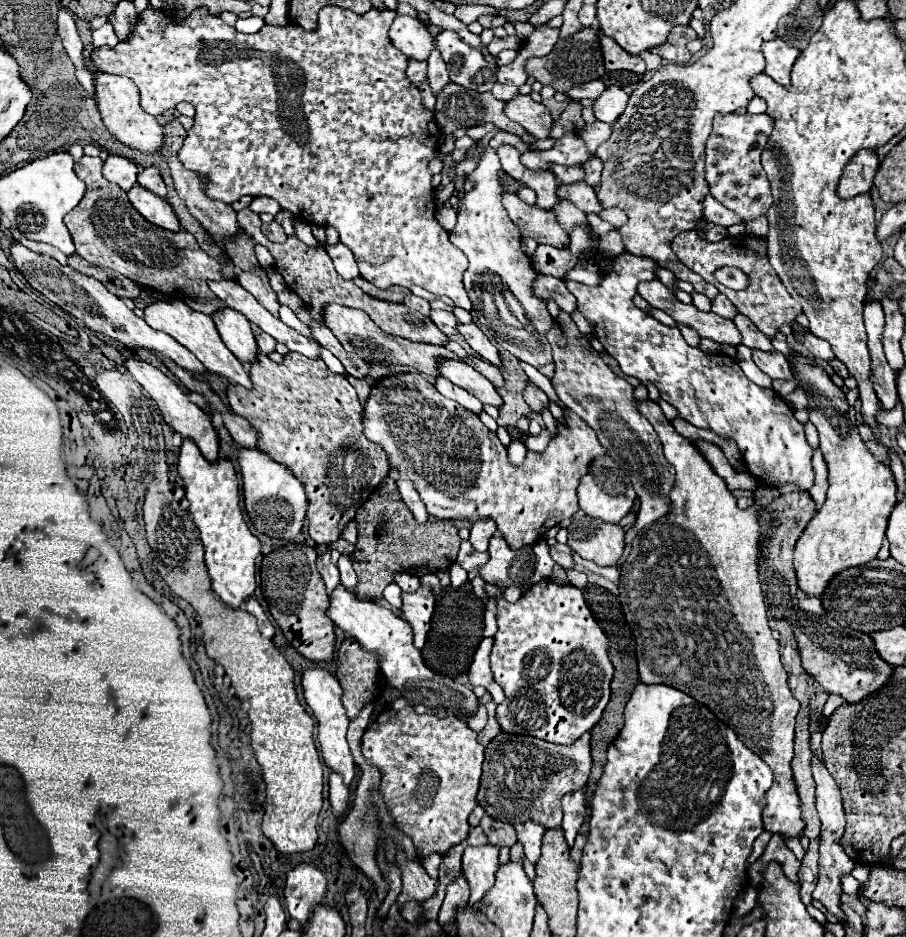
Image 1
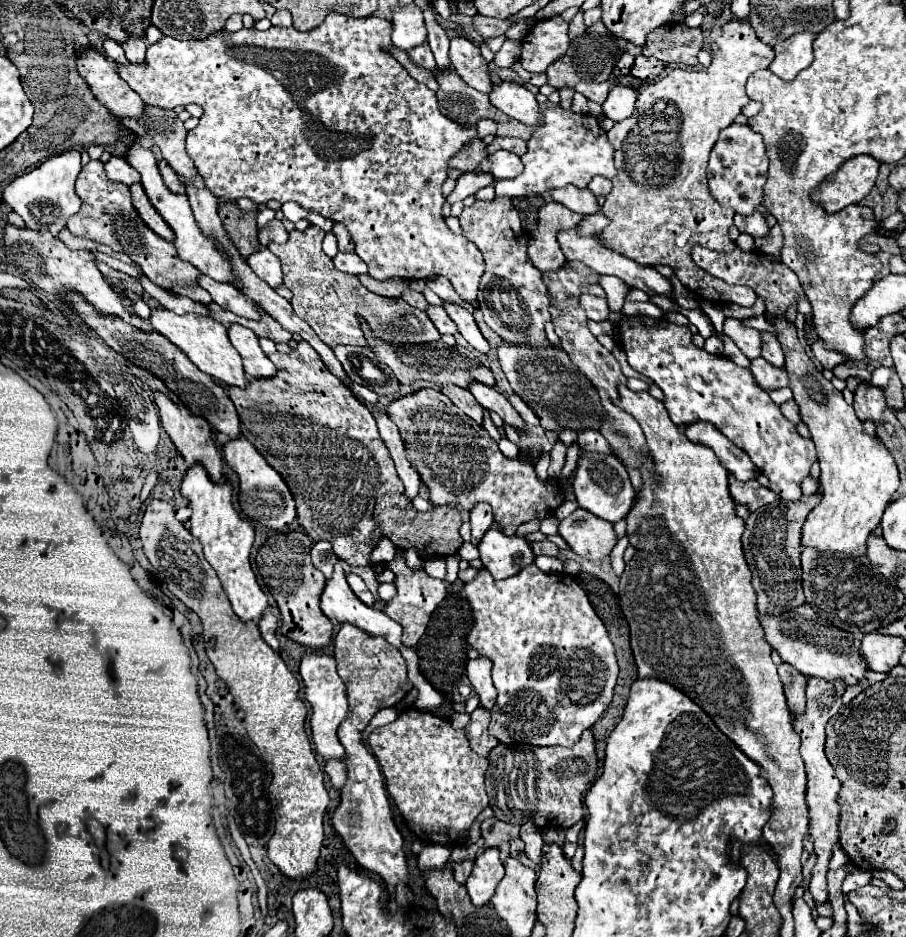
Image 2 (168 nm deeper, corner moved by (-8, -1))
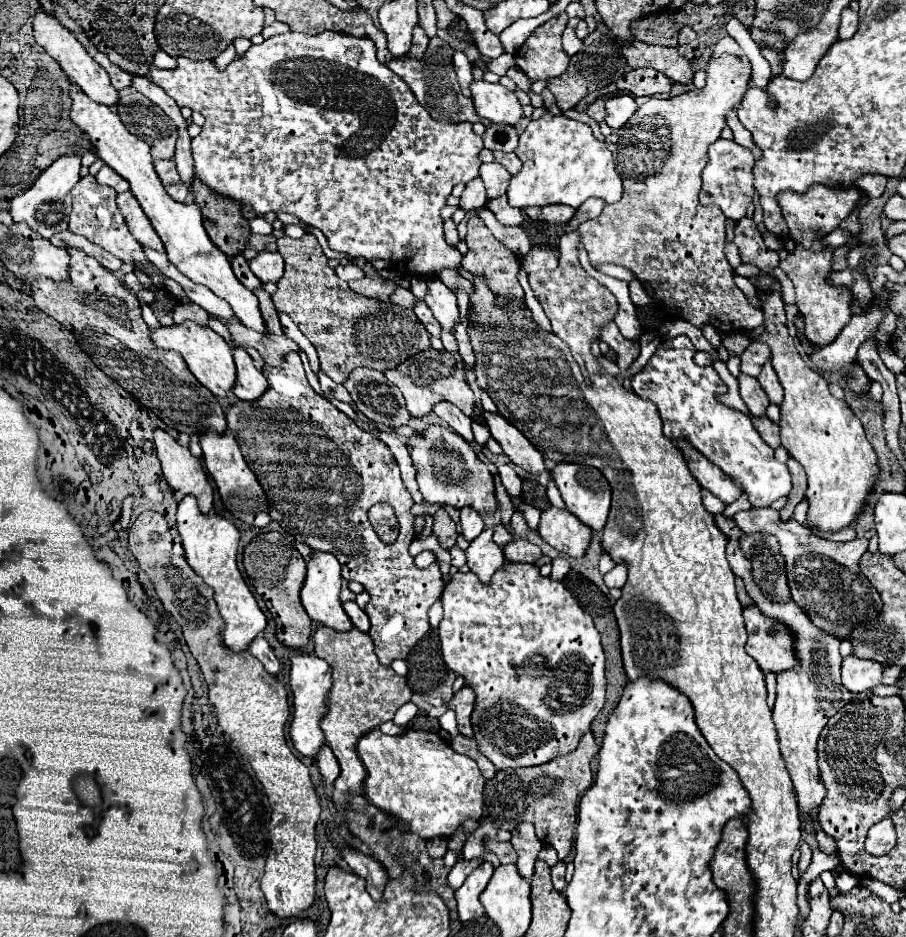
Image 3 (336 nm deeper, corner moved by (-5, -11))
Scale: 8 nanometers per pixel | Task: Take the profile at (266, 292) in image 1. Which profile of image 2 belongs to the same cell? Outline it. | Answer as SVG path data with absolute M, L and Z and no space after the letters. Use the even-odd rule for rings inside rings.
M262 247L260 253L254 253L246 259L246 263L250 265L250 269L262 279L266 281L272 289L282 285L282 271L280 271L280 261L278 257L274 257L274 253L270 253L268 247Z

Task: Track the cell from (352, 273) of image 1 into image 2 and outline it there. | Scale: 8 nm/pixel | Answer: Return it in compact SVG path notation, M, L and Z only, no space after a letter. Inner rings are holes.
M338 251L338 255L332 259L336 269L342 273L352 273L352 275L362 275L368 271L366 263L358 257L356 251Z

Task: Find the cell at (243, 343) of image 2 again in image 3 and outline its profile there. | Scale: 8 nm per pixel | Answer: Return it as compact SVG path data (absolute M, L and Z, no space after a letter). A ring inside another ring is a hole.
M235 347L233 357L237 365L237 381L233 385L235 397L241 401L259 399L267 389L267 381L263 379L263 373L253 367L253 359L247 355L245 349Z

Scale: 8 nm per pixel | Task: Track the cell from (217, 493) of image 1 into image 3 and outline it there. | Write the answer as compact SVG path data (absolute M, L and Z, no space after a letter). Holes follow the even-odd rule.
M187 495L181 499L177 509L177 531L185 549L185 559L191 565L191 569L215 591L213 599L221 611L221 617L225 621L223 631L223 643L239 653L245 651L251 641L265 629L267 619L261 613L253 593L249 591L243 575L237 569L237 543L239 543L239 529L229 523L227 519L219 515L203 515L199 513L197 499Z

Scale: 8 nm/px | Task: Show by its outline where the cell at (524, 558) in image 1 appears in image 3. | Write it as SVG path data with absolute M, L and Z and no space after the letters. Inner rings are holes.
M485 529L479 537L475 537L465 553L467 553L467 567L483 583L487 583L487 579L491 579L491 575L505 563L503 549L493 541L491 529Z

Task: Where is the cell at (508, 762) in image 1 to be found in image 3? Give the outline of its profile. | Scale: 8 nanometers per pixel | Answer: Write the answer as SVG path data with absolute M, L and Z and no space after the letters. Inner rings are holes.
M587 731L579 747L571 755L563 755L559 759L553 759L547 765L539 767L523 767L519 771L501 771L491 783L485 783L485 811L487 819L495 823L499 829L515 829L521 821L535 823L537 837L551 845L557 851L559 861L567 857L567 853L573 847L573 833L577 827L577 805L581 795L593 785L593 773L591 773L591 759L599 753L599 745L595 743L595 737L591 731Z

